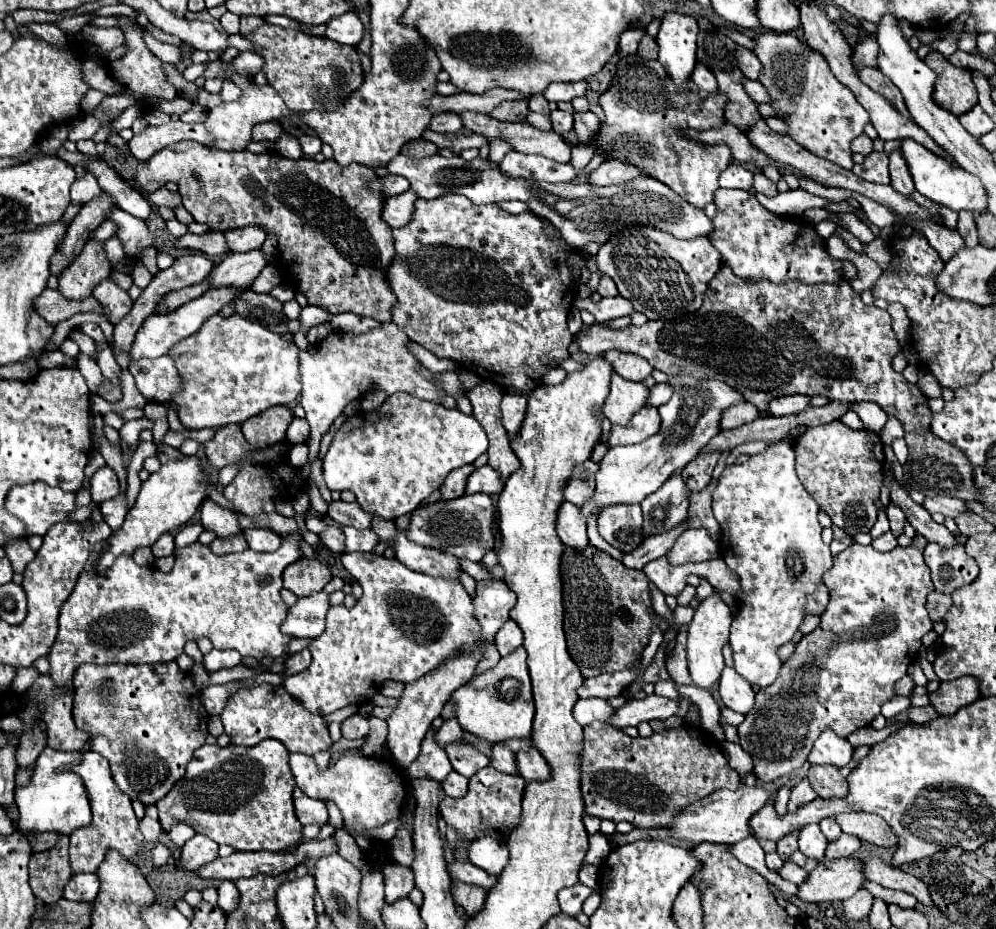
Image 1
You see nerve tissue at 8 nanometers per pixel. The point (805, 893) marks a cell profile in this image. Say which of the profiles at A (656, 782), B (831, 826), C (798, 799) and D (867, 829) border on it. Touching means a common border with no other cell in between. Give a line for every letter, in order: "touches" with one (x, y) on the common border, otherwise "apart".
A: apart
B: apart
C: apart
D: apart

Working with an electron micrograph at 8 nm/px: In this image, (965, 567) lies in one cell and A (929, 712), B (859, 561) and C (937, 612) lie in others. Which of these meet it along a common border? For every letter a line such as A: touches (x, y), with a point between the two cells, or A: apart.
A: apart
B: touches (928, 566)
C: touches (942, 592)

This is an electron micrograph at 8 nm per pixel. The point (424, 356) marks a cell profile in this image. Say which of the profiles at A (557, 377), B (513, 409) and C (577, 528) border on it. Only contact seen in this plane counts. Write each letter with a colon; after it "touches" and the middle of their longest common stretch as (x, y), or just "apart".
A: apart
B: apart
C: apart

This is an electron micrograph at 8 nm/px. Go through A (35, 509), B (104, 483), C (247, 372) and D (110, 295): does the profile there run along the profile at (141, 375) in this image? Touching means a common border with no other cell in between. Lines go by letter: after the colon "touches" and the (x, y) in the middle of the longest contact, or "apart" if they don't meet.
A: apart
B: apart
C: touches (180, 375)
D: apart

